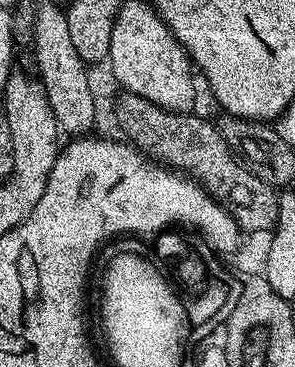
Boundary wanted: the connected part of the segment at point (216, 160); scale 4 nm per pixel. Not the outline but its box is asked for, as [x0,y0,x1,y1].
[114,91,279,233]

